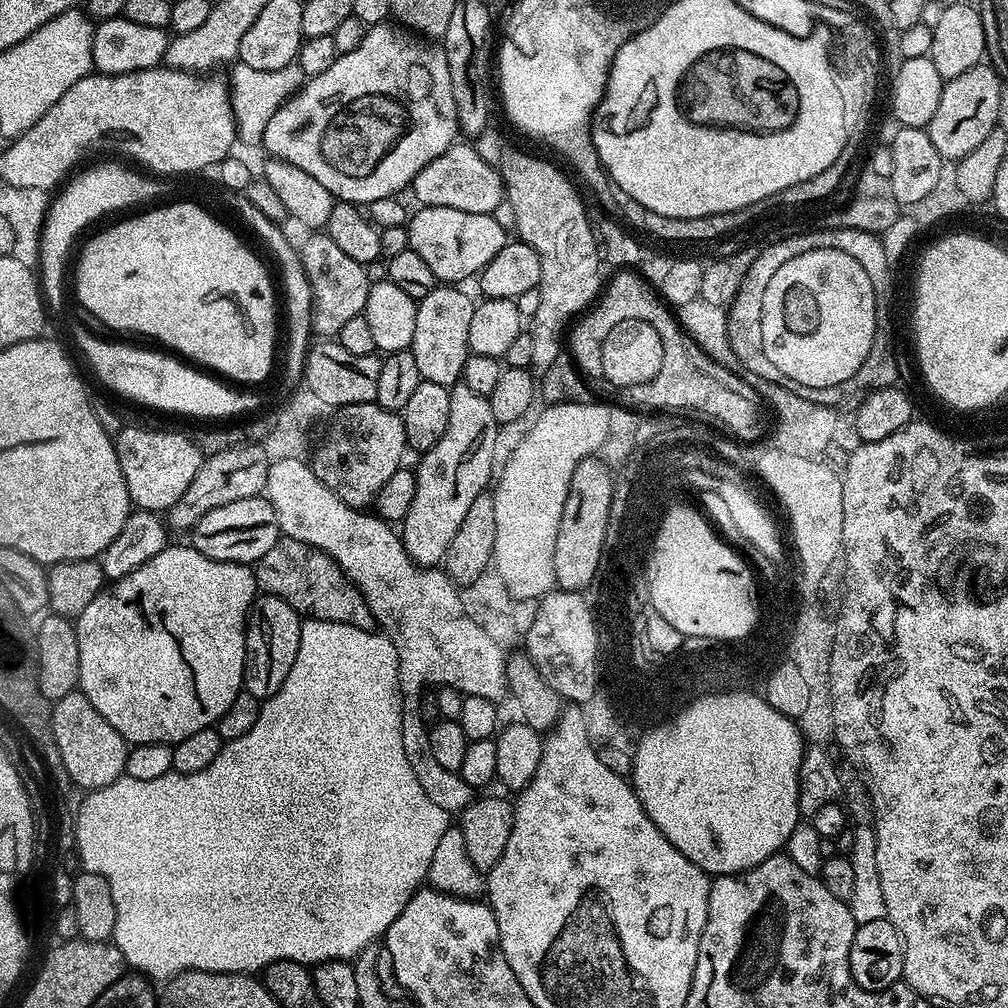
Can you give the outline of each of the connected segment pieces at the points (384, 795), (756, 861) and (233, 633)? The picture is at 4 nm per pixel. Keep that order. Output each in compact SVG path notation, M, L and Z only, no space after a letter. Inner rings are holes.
M305 619L300 626L300 641L298 642L298 654L294 658L294 666L290 666L290 674L286 674L286 682L282 682L280 689L261 703L258 722L254 722L254 726L250 726L250 731L242 734L242 738L227 741L223 750L218 754L218 758L214 758L214 762L210 762L210 766L206 766L206 770L198 770L198 774L182 774L181 772L170 771L162 774L162 778L158 778L158 782L154 782L154 778L147 781L150 782L148 784L148 806L144 810L142 832L144 832L144 836L152 836L152 840L142 840L142 846L140 846L142 850L136 852L136 854L126 852L124 856L104 856L104 858L102 856L86 856L86 862L82 865L83 871L93 872L102 878L106 878L106 882L110 886L110 894L114 894L116 921L112 931L112 940L116 948L122 950L125 965L153 981L167 982L180 972L187 971L260 974L263 973L264 969L269 968L271 964L279 960L298 962L305 966L315 966L327 960L352 962L364 949L373 947L373 944L387 933L389 926L394 922L394 918L398 918L398 914L402 914L406 902L410 902L410 898L416 893L416 889L427 881L430 858L434 858L434 849L438 846L439 840L442 839L442 834L446 834L446 830L450 826L449 813L444 812L442 806L434 806L434 802L430 802L430 798L426 798L426 793L423 792L421 784L418 783L418 778L414 778L414 770L410 770L410 762L406 762L406 750L402 750L402 718L404 715L400 694L400 659L396 653L396 647L387 636L376 630L367 632L342 622Z
M734 696L696 704L692 712L683 712L680 720L672 723L672 729L660 728L654 733L648 728L643 736L632 752L631 786L636 792L638 802L642 802L646 814L654 822L654 826L658 826L658 830L662 830L665 838L682 855L690 858L690 862L694 862L713 877L731 876L766 862L766 858L777 855L787 845L790 834L794 834L797 824L802 820L799 812L799 772L803 762L805 740L799 723L793 717L778 714L778 710L774 710L774 706L770 706L767 701L759 704L752 701L752 696Z
M167 546L128 576L111 581L98 594L98 598L94 598L94 602L90 602L90 606L86 606L86 610L82 610L82 614L74 620L78 638L79 691L83 692L86 698L90 698L94 710L98 710L98 714L102 714L102 718L106 718L106 722L110 722L110 726L114 726L114 730L118 730L120 737L129 745L174 745L182 742L182 738L190 738L190 734L196 733L197 730L213 727L222 718L222 714L230 710L230 702L234 702L234 698L244 686L244 630L248 623L252 601L258 595L255 571L246 564L212 560L194 546L187 547Z

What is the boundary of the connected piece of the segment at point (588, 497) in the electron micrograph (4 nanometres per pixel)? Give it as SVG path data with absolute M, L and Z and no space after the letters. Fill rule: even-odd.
M599 455L588 456L574 470L574 478L570 478L570 490L566 494L566 506L562 506L562 522L558 526L558 542L554 546L554 578L555 585L564 584L567 588L579 588L588 582L596 566L597 553L600 548L600 537L606 533L607 515L610 512L610 500L614 472L608 469Z

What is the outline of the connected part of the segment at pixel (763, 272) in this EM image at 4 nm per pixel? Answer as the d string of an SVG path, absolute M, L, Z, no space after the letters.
M833 226L833 228L812 228L809 232L792 232L789 236L780 236L772 240L763 249L757 251L754 262L742 277L742 286L738 286L738 294L732 299L726 311L728 313L728 341L738 358L740 368L747 374L758 374L758 378L766 378L766 382L774 382L784 389L790 390L790 394L797 397L805 397L811 402L822 406L832 407L832 400L844 400L848 392L856 392L856 388L864 388L864 380L851 380L851 383L842 384L837 388L826 386L815 388L814 386L802 386L802 382L794 382L794 378L786 378L770 357L766 350L762 350L762 294L766 294L766 286L770 286L770 278L782 267L782 262L790 262L790 258L798 258L798 254L806 254L810 250L842 250L842 254L850 254L862 270L872 272L872 276L880 276L880 284L894 284L894 264L887 260L883 249L881 237L875 232L866 230L850 230Z

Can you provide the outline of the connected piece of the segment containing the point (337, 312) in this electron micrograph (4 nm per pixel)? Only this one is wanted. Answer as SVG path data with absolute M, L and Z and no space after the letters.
M327 234L309 236L312 237L304 245L300 244L298 251L312 288L311 331L320 338L336 338L339 337L342 326L350 322L350 318L359 316L364 311L370 287L369 269L354 262L354 258L349 258Z

